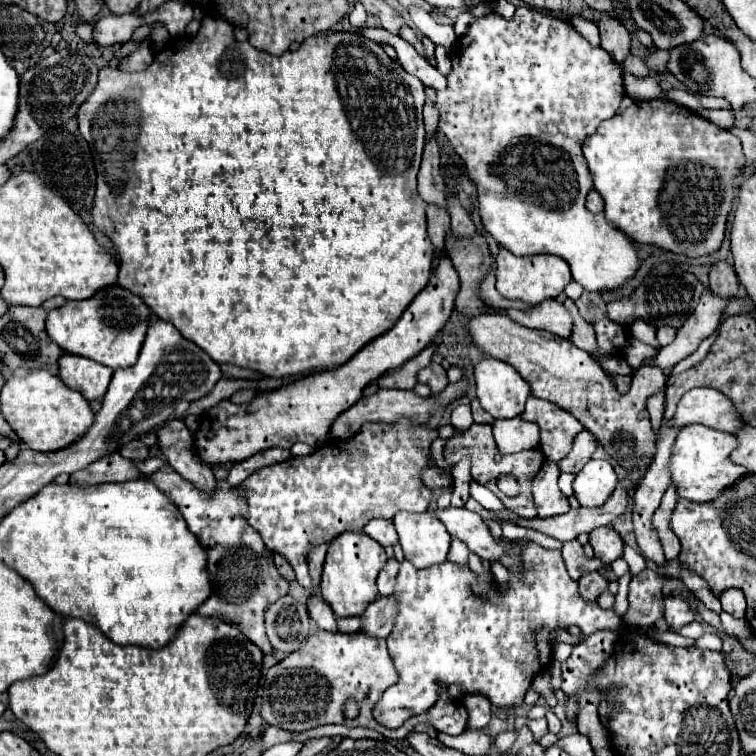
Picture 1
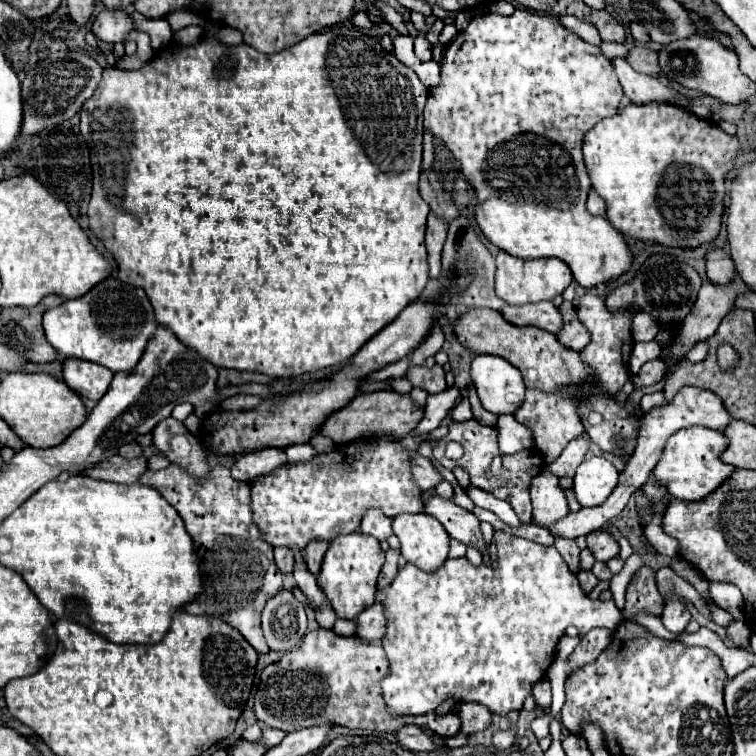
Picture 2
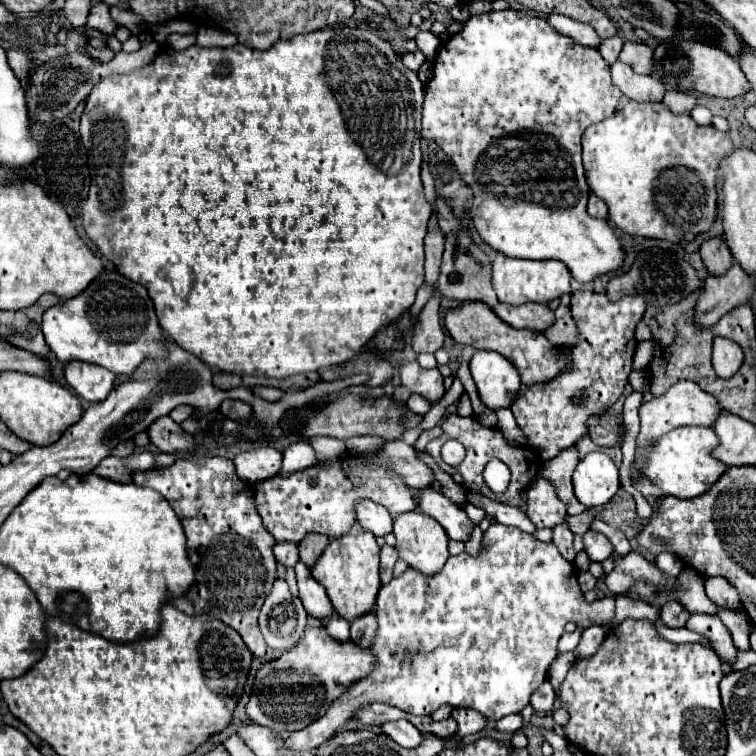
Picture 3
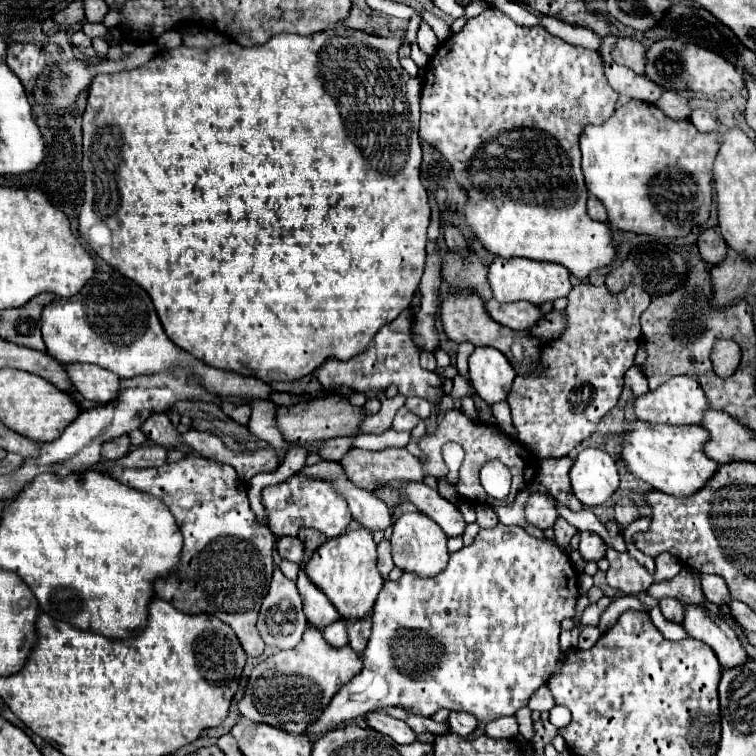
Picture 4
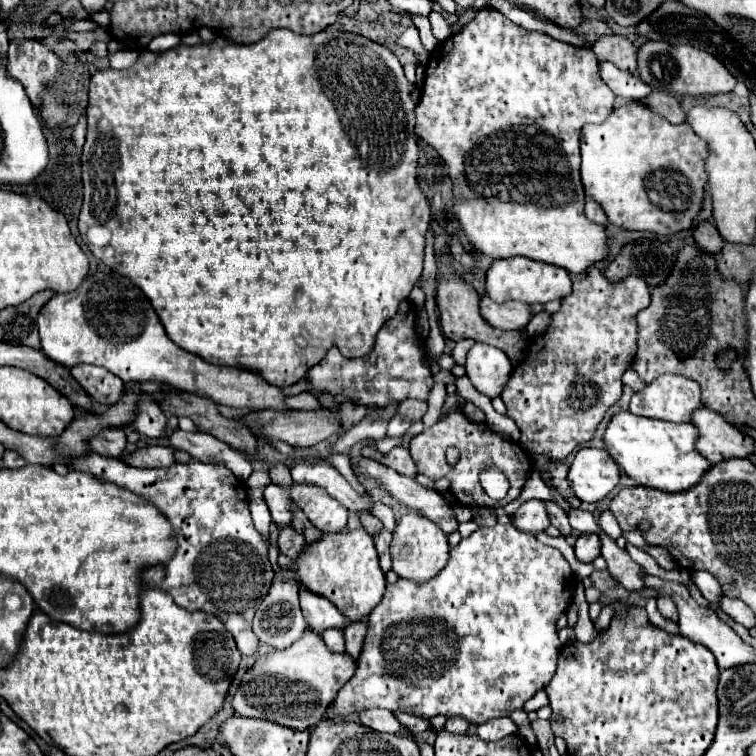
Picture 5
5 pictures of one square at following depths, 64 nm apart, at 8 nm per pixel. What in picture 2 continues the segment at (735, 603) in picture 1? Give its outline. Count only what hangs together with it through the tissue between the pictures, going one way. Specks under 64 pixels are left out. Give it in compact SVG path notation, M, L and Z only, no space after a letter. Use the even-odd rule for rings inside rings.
M710 582L710 596L712 600L724 608L726 612L730 612L734 618L742 618L742 608L744 608L744 600L740 590L734 584L728 582Z

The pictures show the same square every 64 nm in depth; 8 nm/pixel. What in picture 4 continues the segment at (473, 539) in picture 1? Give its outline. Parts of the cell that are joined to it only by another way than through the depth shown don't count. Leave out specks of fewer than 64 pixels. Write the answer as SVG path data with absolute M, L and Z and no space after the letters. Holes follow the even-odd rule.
M398 482L396 490L400 490L400 494L422 514L432 518L446 536L460 536L464 532L466 522L462 520L462 514L452 502L442 498L438 490L432 490L422 482Z

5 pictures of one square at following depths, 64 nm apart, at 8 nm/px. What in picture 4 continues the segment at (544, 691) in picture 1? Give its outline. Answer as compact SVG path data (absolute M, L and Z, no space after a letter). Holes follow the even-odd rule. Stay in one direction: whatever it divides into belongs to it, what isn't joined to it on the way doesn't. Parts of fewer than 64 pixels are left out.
M534 692L530 702L528 702L528 708L530 710L538 710L538 712L552 710L554 708L554 698L552 698L550 692Z

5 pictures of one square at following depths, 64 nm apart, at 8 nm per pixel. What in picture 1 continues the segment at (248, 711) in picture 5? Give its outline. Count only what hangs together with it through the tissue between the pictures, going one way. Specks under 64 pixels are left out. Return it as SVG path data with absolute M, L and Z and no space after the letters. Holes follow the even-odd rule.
M318 630L302 642L300 650L288 654L266 674L268 696L262 700L260 716L266 724L278 726L288 732L306 732L322 724L342 724L348 728L372 728L386 738L402 740L416 724L432 724L438 732L458 736L466 728L466 710L460 704L454 704L446 692L440 694L438 702L426 712L406 720L400 728L386 728L374 718L374 706L388 686L398 680L396 668L386 650L386 640L372 638L364 632L340 634ZM356 700L360 712L356 718L344 716L344 704Z

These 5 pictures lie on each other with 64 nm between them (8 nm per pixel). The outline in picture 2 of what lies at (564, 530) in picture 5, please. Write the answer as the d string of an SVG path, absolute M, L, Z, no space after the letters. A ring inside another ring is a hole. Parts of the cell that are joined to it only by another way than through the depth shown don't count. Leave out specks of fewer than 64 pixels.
M556 538L554 546L558 548L558 552L562 554L562 558L566 560L566 564L570 566L570 570L576 574L580 570L580 548L576 546L576 542L572 538Z

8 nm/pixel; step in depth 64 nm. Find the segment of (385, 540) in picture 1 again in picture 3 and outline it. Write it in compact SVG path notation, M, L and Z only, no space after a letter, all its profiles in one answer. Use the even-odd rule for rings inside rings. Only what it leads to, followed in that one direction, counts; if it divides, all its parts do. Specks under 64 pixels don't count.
M358 500L354 510L356 510L356 520L364 530L370 530L376 536L392 532L392 516L382 504L370 500Z

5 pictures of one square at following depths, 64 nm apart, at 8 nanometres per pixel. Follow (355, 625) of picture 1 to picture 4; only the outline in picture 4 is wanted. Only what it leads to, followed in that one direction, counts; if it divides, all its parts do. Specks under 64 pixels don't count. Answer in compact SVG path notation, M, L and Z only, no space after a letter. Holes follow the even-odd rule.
M338 620L330 626L326 626L324 632L324 640L334 646L334 648L344 648L348 644L348 636L346 636L346 622L344 620Z

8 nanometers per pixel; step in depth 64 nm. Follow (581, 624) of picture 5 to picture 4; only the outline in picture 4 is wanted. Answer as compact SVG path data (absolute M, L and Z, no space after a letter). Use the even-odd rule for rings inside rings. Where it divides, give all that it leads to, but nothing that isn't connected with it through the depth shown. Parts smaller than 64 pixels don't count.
M582 626L580 630L580 638L578 638L578 646L580 648L592 648L596 644L596 640L600 638L602 630L600 628L594 628L594 626Z

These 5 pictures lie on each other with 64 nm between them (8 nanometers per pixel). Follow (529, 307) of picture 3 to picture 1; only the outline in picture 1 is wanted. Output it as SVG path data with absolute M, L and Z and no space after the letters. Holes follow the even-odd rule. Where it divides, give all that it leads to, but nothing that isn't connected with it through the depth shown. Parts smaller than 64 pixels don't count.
M556 300L540 302L538 306L532 306L528 310L508 308L506 316L512 318L514 322L520 322L526 328L546 330L546 332L552 332L552 334L556 334L560 338L568 338L570 328L572 328L572 316Z

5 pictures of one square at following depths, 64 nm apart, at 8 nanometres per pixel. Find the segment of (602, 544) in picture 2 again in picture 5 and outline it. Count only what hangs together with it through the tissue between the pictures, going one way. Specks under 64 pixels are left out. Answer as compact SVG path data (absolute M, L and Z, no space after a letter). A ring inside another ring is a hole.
M582 534L574 544L576 558L580 562L592 562L600 554L600 540L596 534Z

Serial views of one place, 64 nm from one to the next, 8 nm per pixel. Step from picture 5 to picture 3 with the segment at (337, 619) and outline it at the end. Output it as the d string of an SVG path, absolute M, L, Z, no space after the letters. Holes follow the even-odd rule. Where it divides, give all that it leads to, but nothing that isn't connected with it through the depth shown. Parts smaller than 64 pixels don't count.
M304 562L296 564L296 578L298 578L298 596L308 612L308 616L324 622L330 620L334 616L334 608L332 602L326 594L326 590L322 590L322 586L318 586L318 582L312 578L310 568Z

